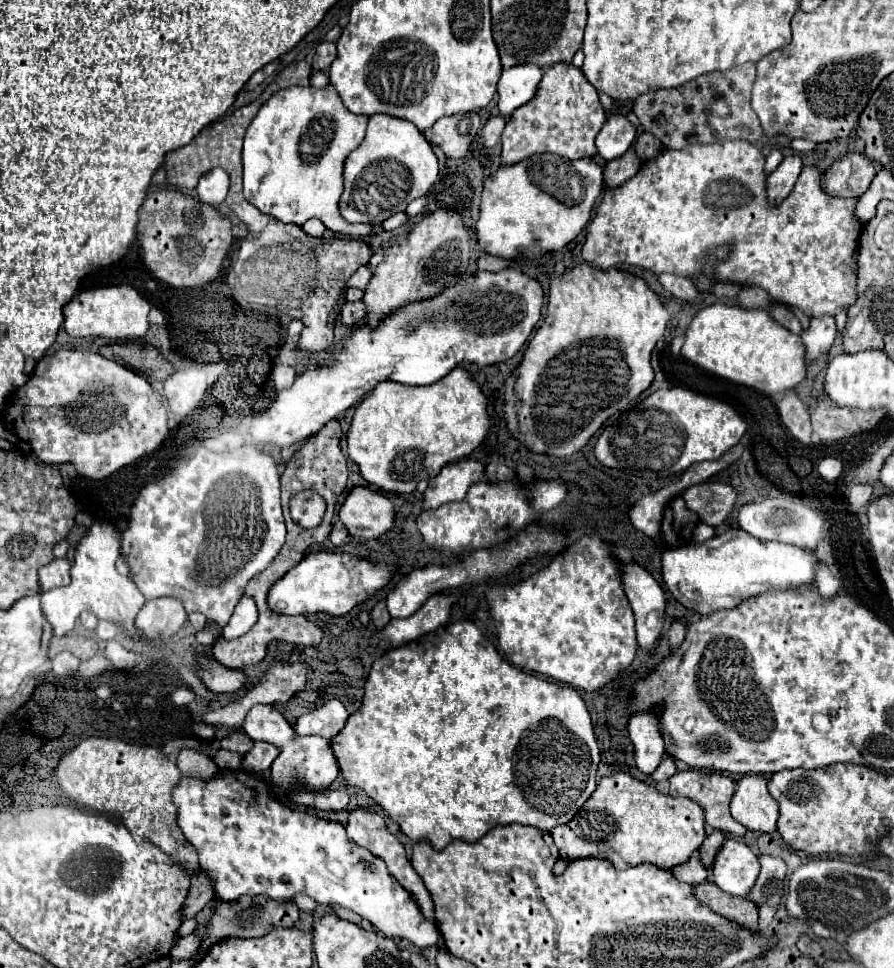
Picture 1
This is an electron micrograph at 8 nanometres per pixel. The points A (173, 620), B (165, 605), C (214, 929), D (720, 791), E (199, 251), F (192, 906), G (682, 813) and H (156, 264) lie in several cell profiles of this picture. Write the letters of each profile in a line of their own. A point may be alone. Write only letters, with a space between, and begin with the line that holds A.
A B
C
D
E H
F
G

